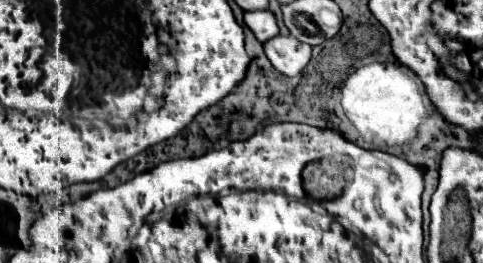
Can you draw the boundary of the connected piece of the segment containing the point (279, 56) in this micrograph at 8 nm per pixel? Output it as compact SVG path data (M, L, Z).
M291 36L271 38L269 42L263 42L263 50L271 66L285 76L301 74L301 70L311 60L311 46Z

